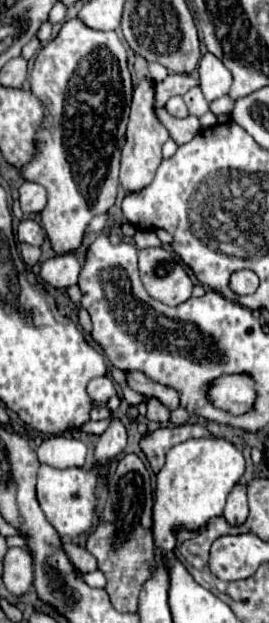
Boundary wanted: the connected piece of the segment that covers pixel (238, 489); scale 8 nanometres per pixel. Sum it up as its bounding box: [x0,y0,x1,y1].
[223,484,247,524]

